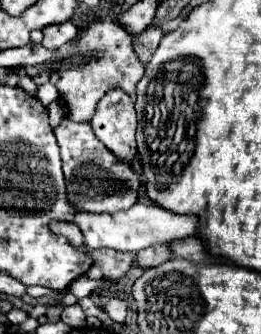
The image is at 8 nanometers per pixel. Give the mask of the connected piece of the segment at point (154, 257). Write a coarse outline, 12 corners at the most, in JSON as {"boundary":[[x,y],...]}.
{"boundary":[[167,245],[151,247],[135,255],[141,269],[167,261]]}

